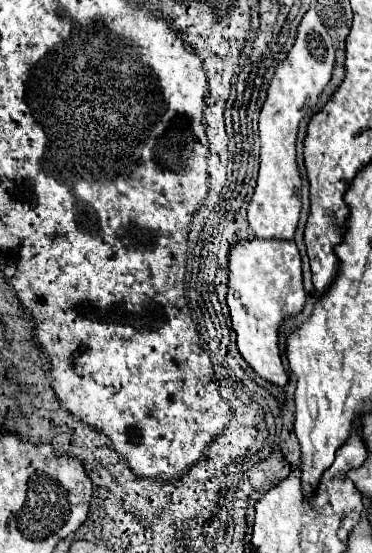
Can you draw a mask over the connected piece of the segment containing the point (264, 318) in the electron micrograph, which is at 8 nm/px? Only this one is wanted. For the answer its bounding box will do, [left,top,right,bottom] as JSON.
[226,238,306,388]

